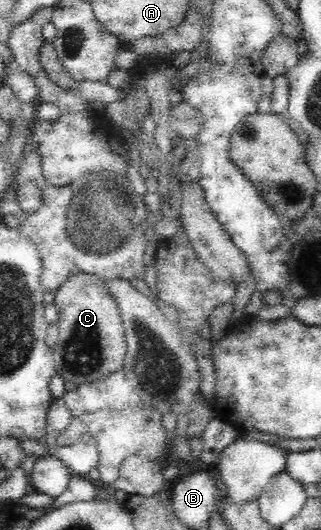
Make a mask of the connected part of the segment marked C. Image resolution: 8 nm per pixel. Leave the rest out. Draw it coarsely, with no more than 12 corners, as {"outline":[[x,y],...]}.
{"outline":[[98,276],[55,293],[56,374],[78,385],[122,368],[119,306]]}

